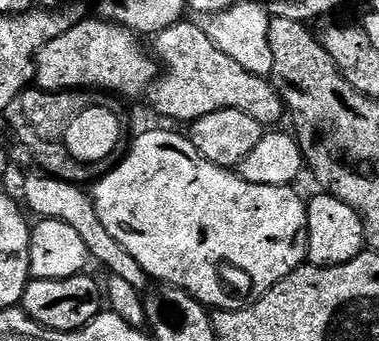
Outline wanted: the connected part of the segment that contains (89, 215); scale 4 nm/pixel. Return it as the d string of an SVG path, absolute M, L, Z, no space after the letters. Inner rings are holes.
M35 173L35 176L29 178L24 187L23 193L25 195L24 204L41 219L57 219L61 222L71 225L79 236L82 237L83 242L87 245L90 256L99 261L103 266L107 267L111 275L120 277L128 284L135 287L140 293L146 292L151 285L151 278L147 276L138 263L137 259L132 258L130 254L110 234L99 221L98 212L95 211L92 196L78 185L68 184L65 181L55 180L48 175Z

